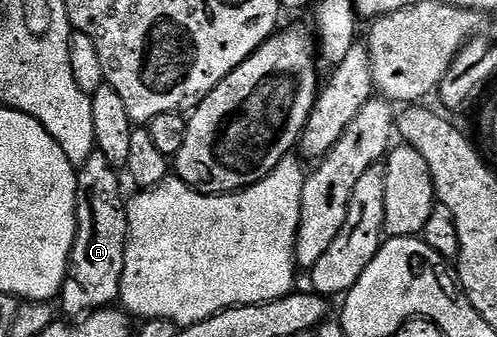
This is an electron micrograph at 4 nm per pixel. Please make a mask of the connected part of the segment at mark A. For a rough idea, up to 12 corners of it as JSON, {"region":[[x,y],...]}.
{"region":[[118,169],[76,174],[69,318],[120,301],[128,246]]}

